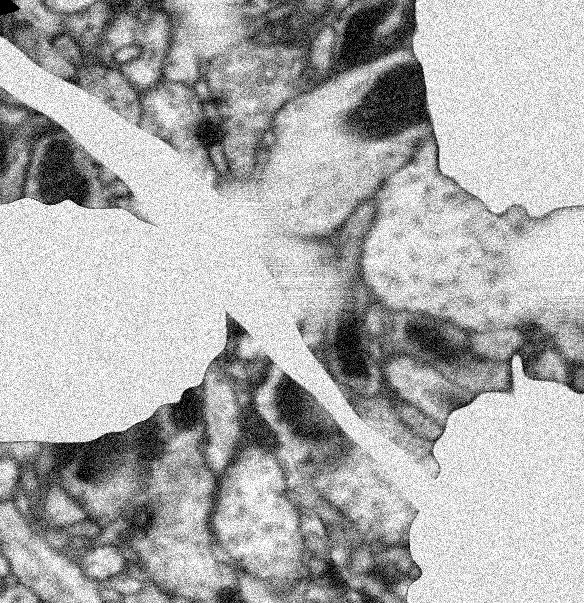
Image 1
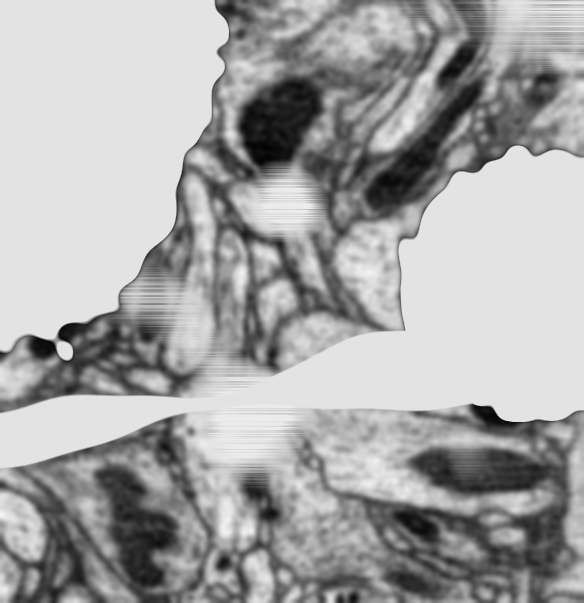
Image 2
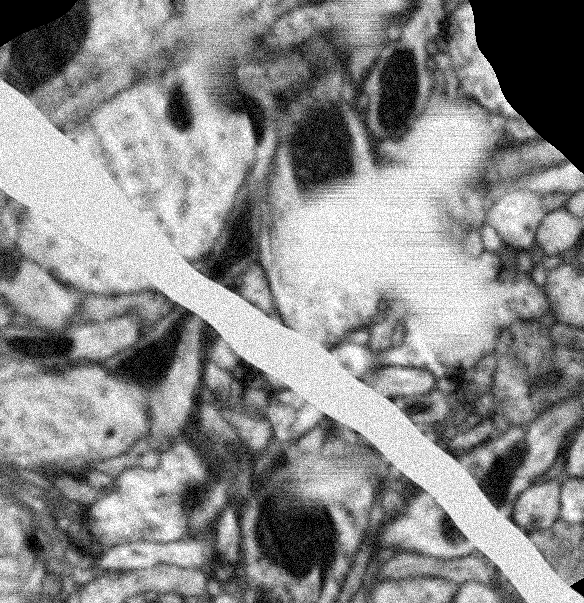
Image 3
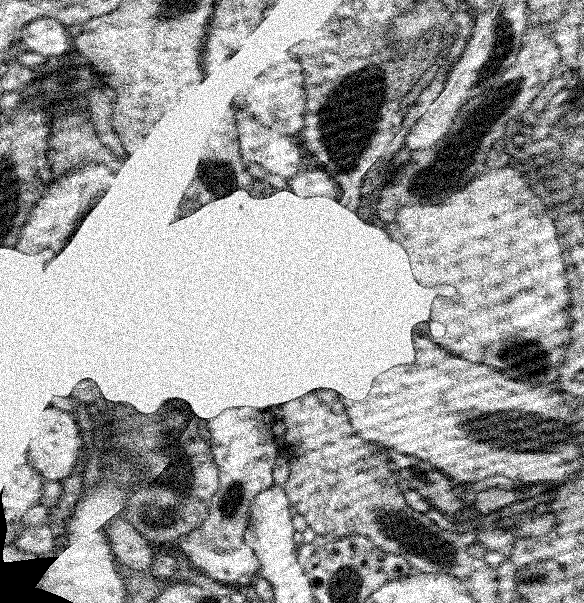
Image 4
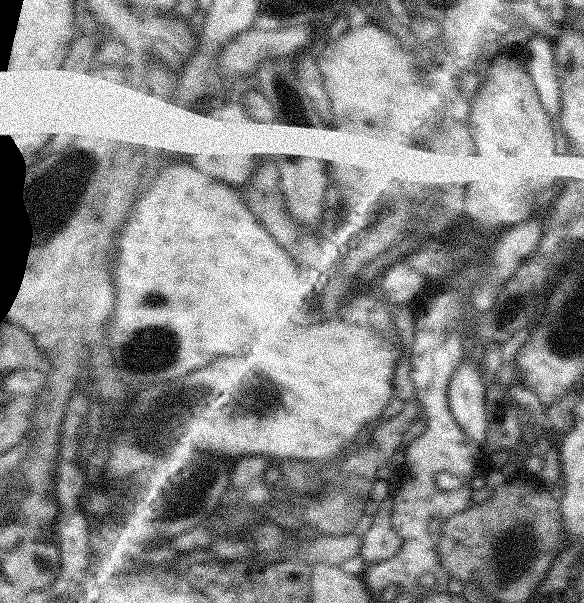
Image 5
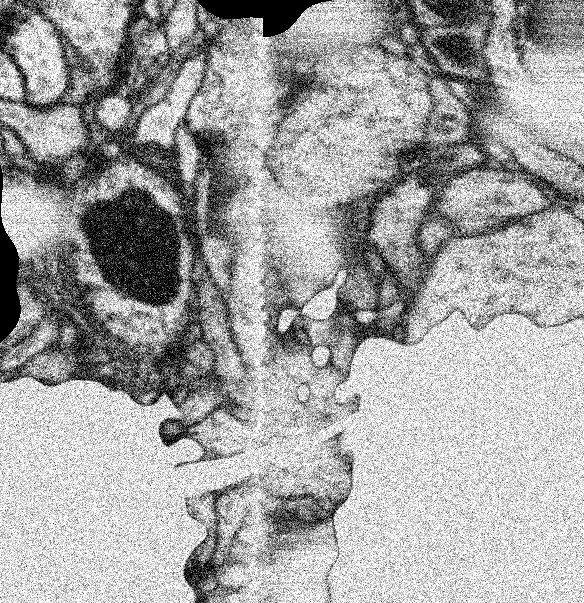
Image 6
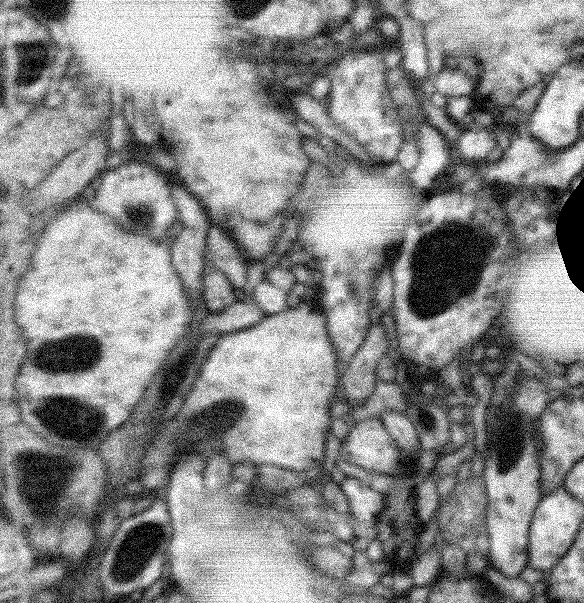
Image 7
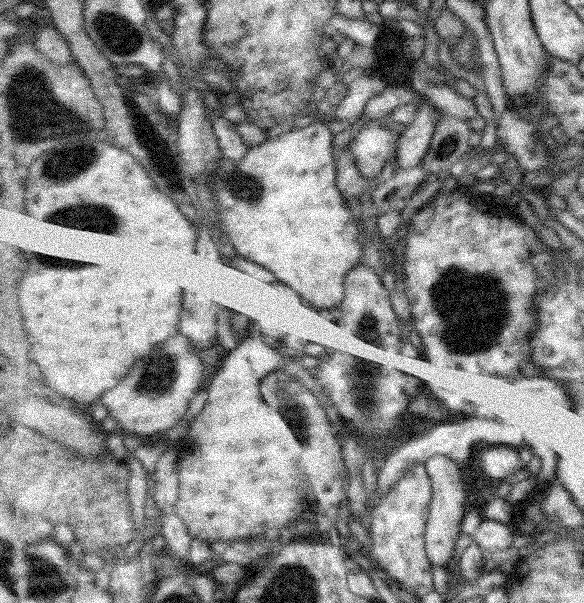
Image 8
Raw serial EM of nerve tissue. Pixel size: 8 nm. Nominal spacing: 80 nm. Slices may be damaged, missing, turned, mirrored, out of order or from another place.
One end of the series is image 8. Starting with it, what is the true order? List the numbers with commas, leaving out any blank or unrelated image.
8, 7, 6, 3, 5, 1, 2, 4

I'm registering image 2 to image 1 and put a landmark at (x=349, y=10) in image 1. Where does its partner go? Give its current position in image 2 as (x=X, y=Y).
(x=428, y=557)

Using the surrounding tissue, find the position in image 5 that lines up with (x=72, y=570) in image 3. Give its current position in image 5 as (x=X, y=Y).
(x=541, y=24)

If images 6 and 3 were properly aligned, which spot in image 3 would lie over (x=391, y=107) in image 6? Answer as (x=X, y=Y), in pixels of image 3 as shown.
(x=16, y=404)

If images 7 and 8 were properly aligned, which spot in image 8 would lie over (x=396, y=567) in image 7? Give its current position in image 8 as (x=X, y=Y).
(x=382, y=17)

